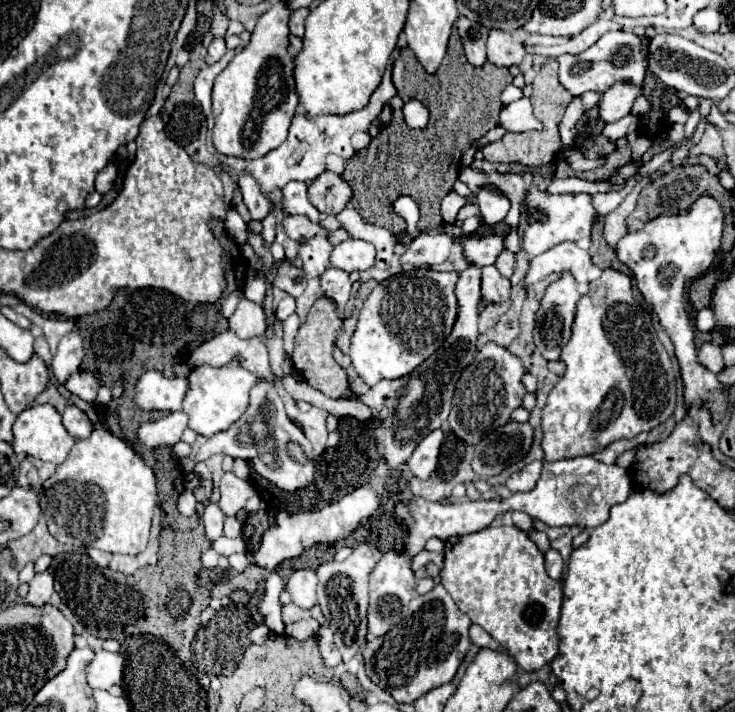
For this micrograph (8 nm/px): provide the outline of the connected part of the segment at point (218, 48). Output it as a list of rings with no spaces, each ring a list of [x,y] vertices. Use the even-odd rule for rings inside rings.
[[[215,38],[215,40],[211,42],[211,46],[207,48],[205,62],[211,66],[211,64],[219,62],[219,60],[223,58],[223,54],[225,54],[225,40],[223,40],[223,38]]]

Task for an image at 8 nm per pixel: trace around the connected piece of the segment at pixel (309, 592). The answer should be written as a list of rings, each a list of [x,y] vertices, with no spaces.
[[[297,570],[297,572],[293,572],[287,586],[285,586],[285,590],[291,594],[291,600],[297,606],[301,606],[301,608],[315,606],[317,604],[317,594],[315,594],[317,592],[317,574],[315,574],[315,570]]]

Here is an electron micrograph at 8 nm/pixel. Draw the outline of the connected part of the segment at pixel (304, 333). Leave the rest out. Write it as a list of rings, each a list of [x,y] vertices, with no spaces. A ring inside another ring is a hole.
[[[321,298],[309,310],[307,320],[301,324],[299,334],[295,338],[295,352],[293,352],[295,370],[303,376],[303,380],[307,380],[309,386],[323,392],[327,398],[343,398],[349,390],[347,372],[333,360],[333,348],[335,348],[335,340],[341,332],[341,326],[343,326],[343,320],[341,320],[335,304],[329,298]]]

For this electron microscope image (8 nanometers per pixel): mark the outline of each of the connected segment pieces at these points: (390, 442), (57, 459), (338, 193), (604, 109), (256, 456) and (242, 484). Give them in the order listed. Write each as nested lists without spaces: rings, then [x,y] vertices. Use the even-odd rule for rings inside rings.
[[[469,264],[469,268],[463,270],[459,276],[455,292],[457,292],[457,300],[459,300],[459,316],[457,316],[457,324],[453,326],[453,332],[445,340],[445,344],[441,344],[441,348],[433,356],[429,356],[429,360],[425,360],[425,364],[421,364],[421,368],[415,368],[413,374],[409,374],[405,378],[397,378],[397,380],[381,380],[373,388],[369,388],[367,394],[353,396],[353,400],[359,400],[371,408],[375,422],[379,422],[381,412],[385,412],[383,422],[379,422],[375,428],[375,442],[377,442],[377,450],[383,454],[383,458],[393,468],[393,472],[397,472],[397,466],[413,454],[415,446],[429,432],[433,432],[445,424],[449,410],[451,410],[455,384],[457,384],[461,372],[473,362],[473,358],[477,354],[481,266]],[[415,374],[417,374],[417,382],[421,380],[421,412],[417,412],[415,408],[411,408],[411,410],[401,408],[401,390],[413,380]]]
[[[39,404],[35,408],[23,410],[17,416],[15,424],[13,424],[13,442],[11,442],[11,446],[13,446],[15,454],[23,452],[23,454],[39,458],[43,462],[61,464],[67,458],[67,452],[73,448],[73,444],[75,444],[75,438],[69,436],[69,432],[63,428],[61,414],[49,404]]]
[[[323,172],[309,186],[309,202],[321,214],[339,214],[349,204],[351,194],[349,184],[333,172]]]
[[[623,80],[613,84],[607,92],[603,92],[601,96],[601,120],[603,122],[617,122],[619,118],[627,116],[633,108],[633,102],[637,100],[637,96],[643,94],[643,88]]]
[[[259,378],[259,382],[251,388],[249,406],[245,414],[237,420],[237,424],[233,424],[225,432],[217,432],[215,436],[207,438],[207,442],[199,448],[195,458],[201,462],[213,454],[227,454],[231,458],[247,460],[259,476],[273,482],[277,488],[285,492],[295,492],[299,488],[305,488],[307,484],[313,482],[313,474],[315,474],[309,440],[305,438],[301,428],[289,420],[275,384],[265,378]]]
[[[233,472],[223,474],[219,490],[221,490],[219,508],[223,510],[225,516],[237,516],[237,512],[243,510],[247,498],[255,492],[249,482],[237,478]]]

